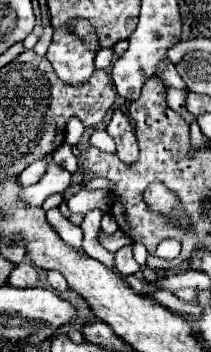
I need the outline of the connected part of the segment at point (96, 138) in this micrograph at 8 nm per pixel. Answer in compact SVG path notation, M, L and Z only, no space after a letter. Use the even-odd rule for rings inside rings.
M94 130L92 136L90 136L90 144L96 146L96 148L100 148L100 150L114 152L114 140L104 130Z

